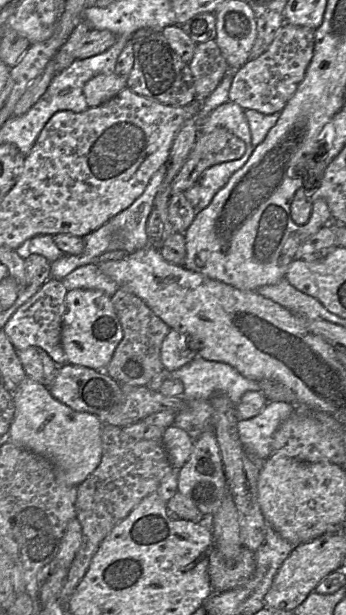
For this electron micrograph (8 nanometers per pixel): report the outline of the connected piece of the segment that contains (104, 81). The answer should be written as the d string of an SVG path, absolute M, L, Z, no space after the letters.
M116 73L99 74L85 83L83 94L88 107L97 107L116 96L126 87L127 79Z

